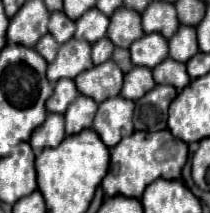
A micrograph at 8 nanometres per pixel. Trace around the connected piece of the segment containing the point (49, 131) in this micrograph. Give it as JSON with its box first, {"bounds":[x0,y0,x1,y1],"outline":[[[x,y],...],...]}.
{"bounds":[31,114,65,154],"outline":[[[47,114],[45,122],[33,130],[31,134],[31,148],[35,150],[35,154],[43,148],[51,148],[51,146],[59,146],[59,142],[63,142],[65,138],[65,130],[63,130],[63,114]]]}

